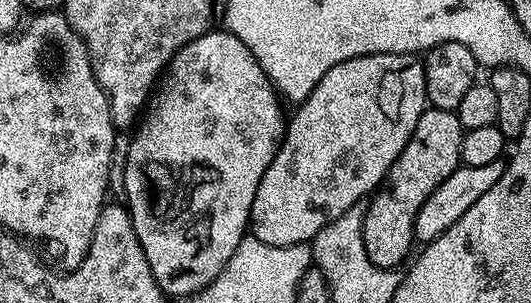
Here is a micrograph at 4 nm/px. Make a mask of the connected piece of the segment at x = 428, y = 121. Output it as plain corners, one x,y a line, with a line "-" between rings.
429,106
419,122
415,122
415,130
407,146
403,146
399,158
395,158
387,179
372,193
365,209
363,246
367,250
367,258
371,258
375,266
397,270
402,267
401,263
406,263
405,255
409,247
415,244
415,214
419,214
419,206
431,198
431,190
435,190
443,178
451,178
461,164
462,135
463,129
456,111
448,112

